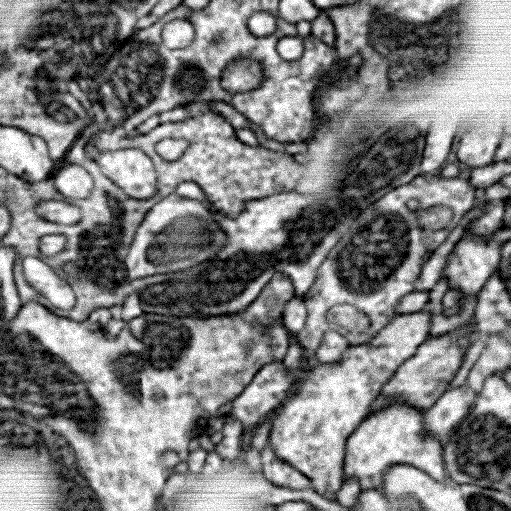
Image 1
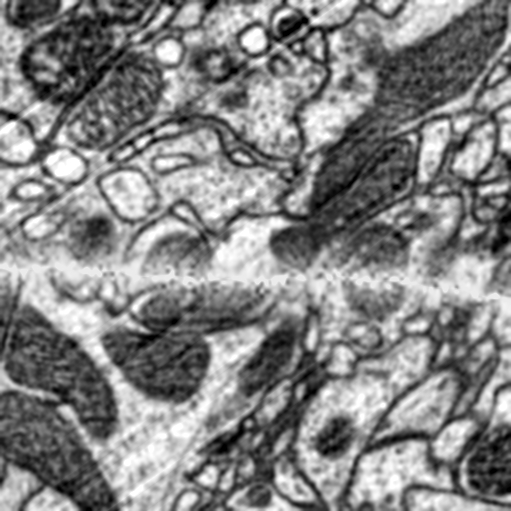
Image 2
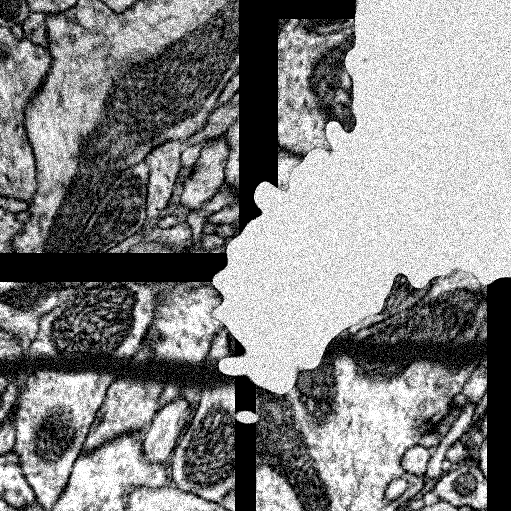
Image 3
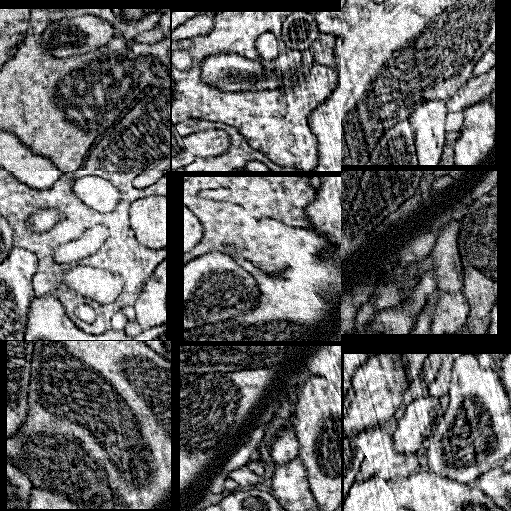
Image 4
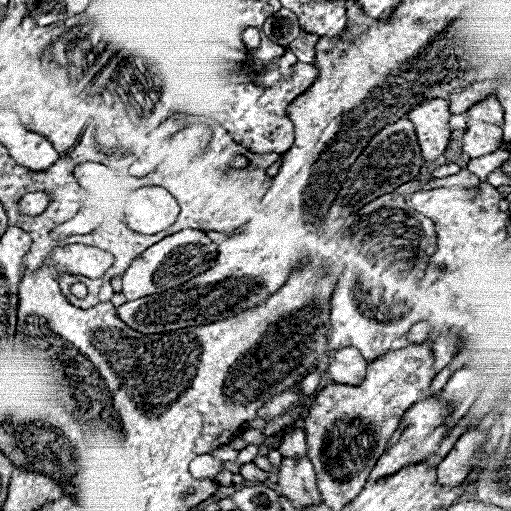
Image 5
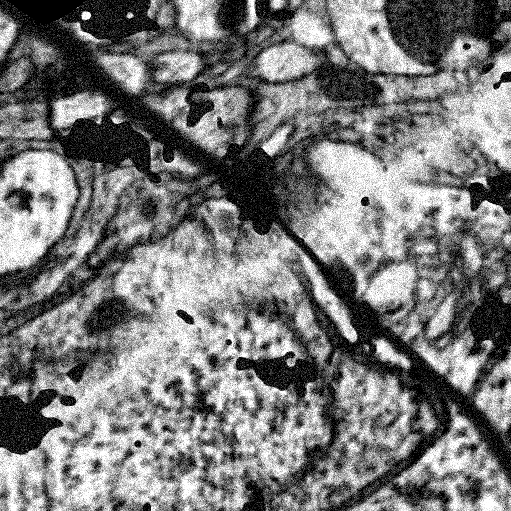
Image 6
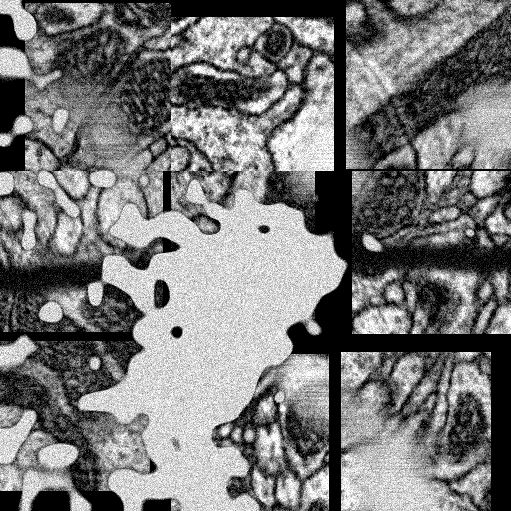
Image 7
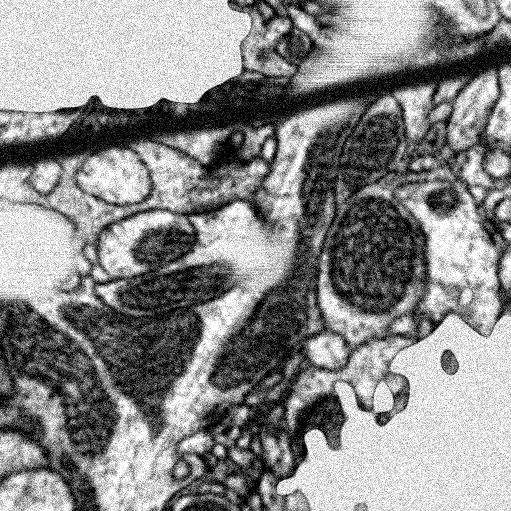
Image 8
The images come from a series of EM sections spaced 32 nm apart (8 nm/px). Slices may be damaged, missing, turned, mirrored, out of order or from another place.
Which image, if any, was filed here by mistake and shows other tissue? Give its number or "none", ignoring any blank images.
6

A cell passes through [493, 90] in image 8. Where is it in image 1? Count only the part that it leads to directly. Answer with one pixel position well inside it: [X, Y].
[477, 149]

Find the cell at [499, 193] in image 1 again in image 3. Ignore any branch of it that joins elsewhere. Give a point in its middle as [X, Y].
[211, 242]

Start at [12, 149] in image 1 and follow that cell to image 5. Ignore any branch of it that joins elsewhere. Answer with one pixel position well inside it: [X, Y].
[31, 150]

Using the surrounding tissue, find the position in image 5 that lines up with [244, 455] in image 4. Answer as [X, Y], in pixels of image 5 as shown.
[252, 451]

